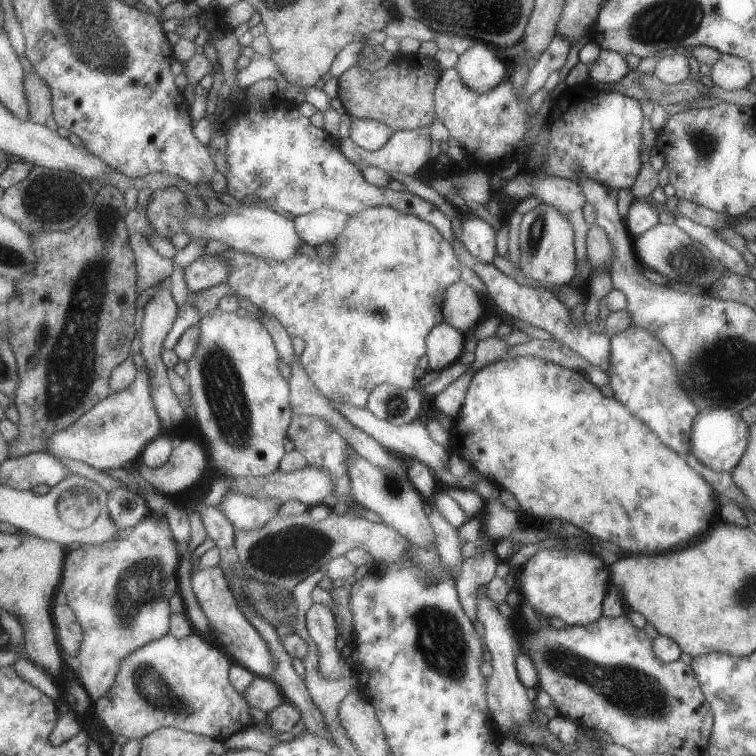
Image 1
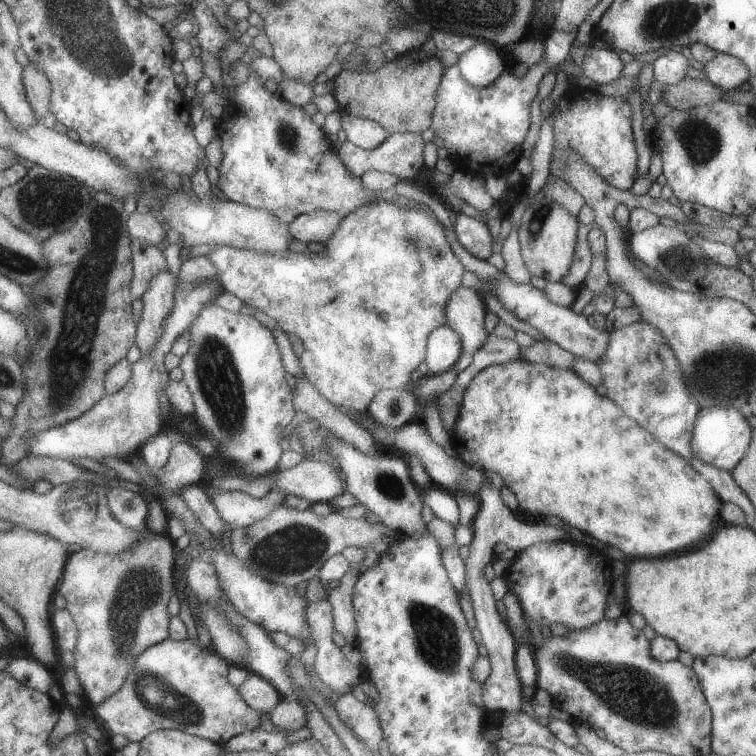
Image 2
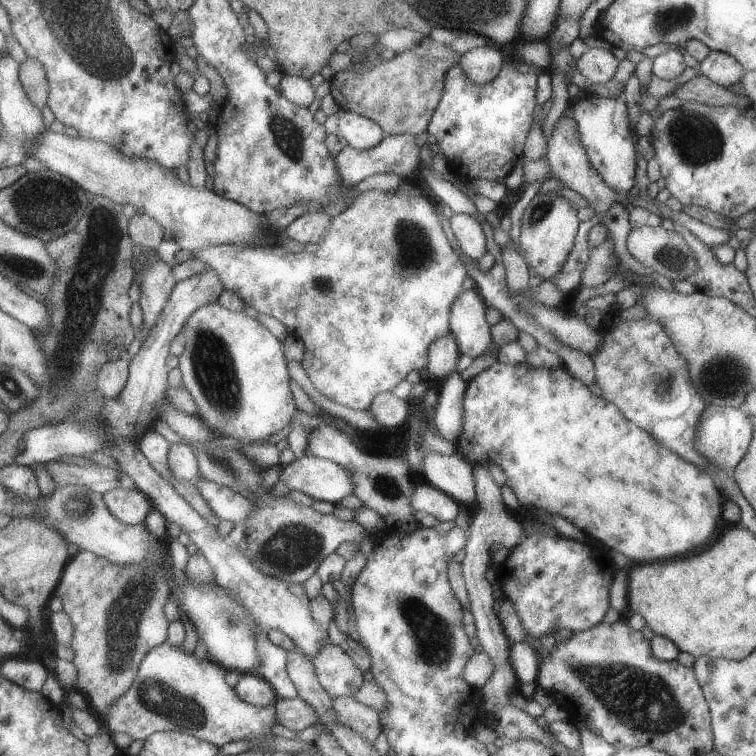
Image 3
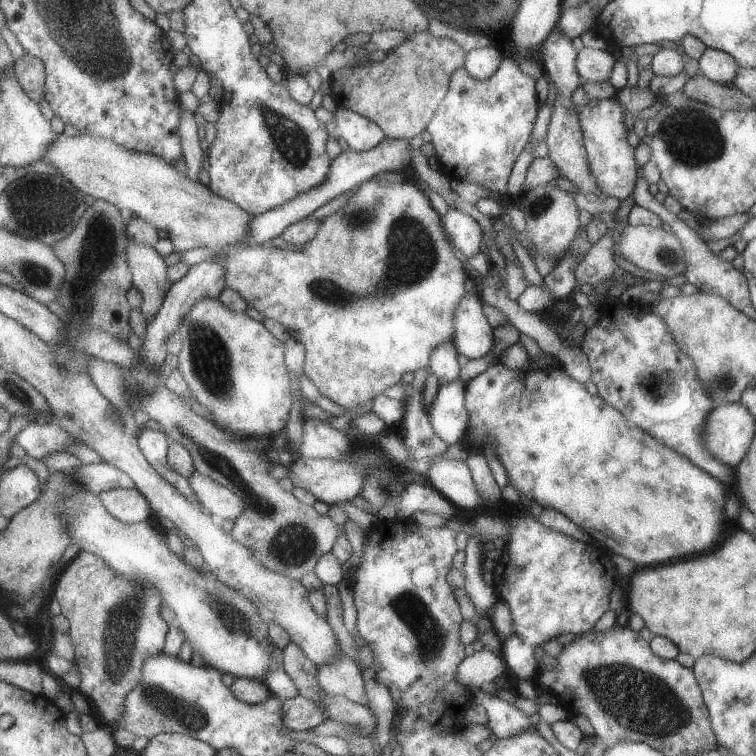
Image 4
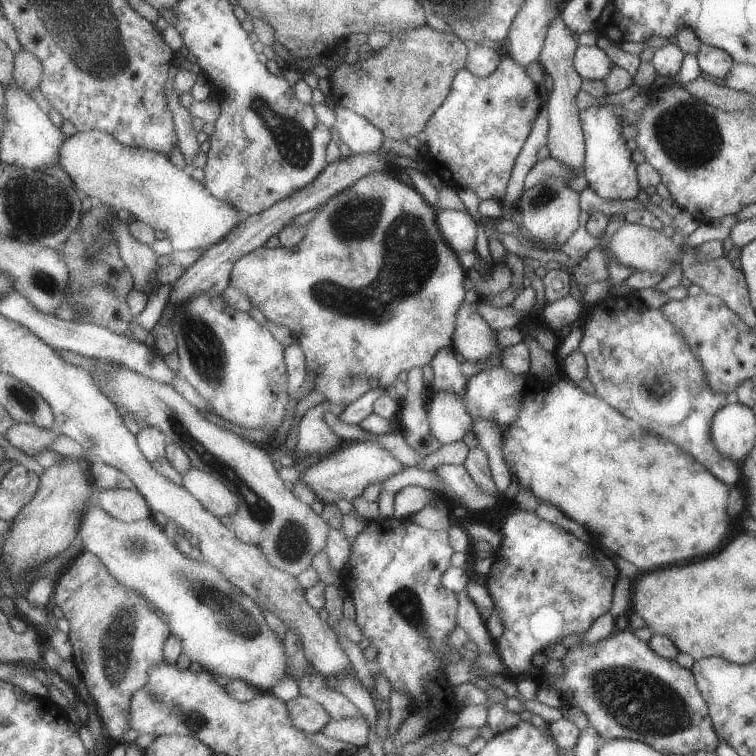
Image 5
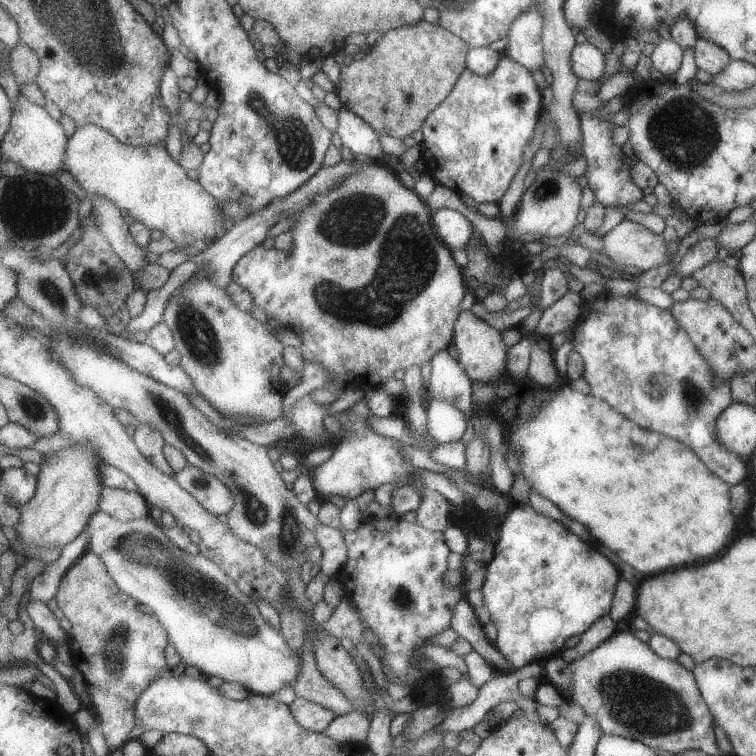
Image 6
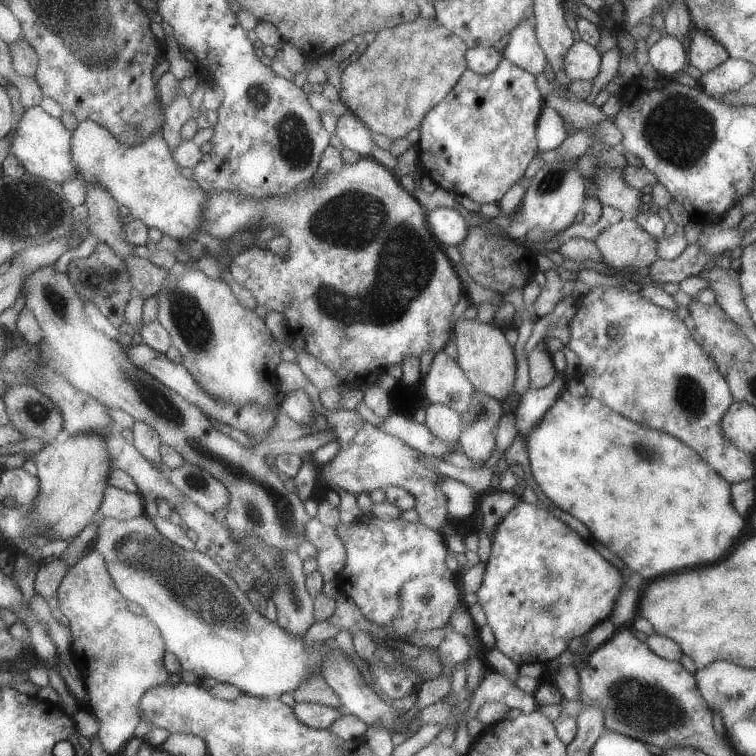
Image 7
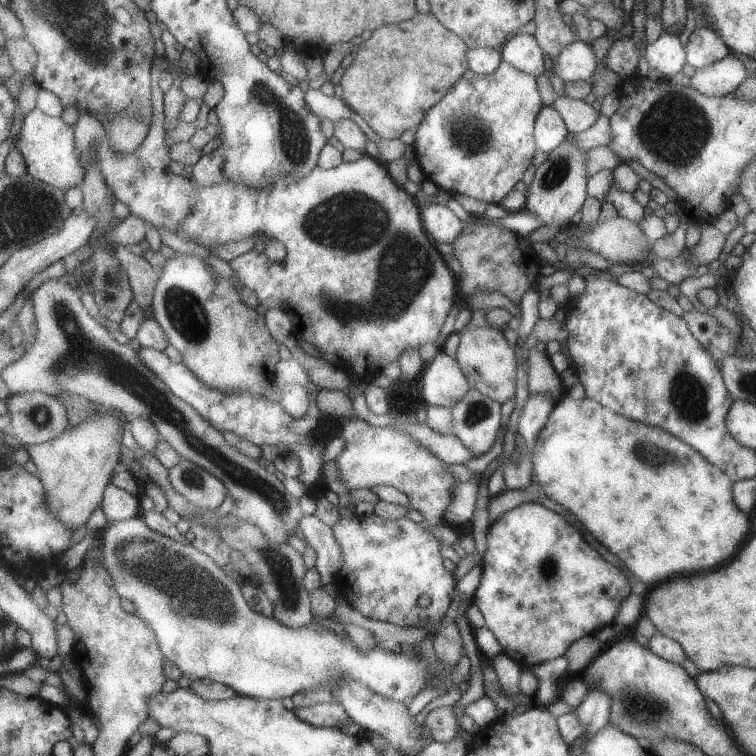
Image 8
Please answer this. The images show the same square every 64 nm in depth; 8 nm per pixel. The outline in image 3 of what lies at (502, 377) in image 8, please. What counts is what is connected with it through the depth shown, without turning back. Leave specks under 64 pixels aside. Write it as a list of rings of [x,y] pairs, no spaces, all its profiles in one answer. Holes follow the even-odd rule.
[[[466,288],[451,307],[451,332],[462,355],[474,359],[489,350],[493,340],[486,310],[484,300],[471,288]]]

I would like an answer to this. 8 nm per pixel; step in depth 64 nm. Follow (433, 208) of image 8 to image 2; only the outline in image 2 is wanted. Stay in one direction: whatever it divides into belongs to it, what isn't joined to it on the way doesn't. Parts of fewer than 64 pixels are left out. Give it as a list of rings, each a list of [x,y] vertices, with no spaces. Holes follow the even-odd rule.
[[[457,212],[453,230],[460,244],[477,259],[487,261],[497,250],[488,225],[482,220]]]

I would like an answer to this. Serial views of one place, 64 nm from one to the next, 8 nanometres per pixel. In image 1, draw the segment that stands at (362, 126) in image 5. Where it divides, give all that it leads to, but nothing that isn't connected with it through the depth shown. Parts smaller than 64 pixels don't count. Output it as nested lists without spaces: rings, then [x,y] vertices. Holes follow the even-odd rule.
[[[352,119],[350,138],[364,150],[380,150],[394,132],[389,126],[374,119]]]

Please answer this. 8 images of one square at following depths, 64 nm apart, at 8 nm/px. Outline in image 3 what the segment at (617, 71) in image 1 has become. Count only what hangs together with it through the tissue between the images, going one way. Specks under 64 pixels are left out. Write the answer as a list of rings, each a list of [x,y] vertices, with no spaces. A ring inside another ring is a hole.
[[[592,48],[575,60],[575,64],[590,83],[606,83],[613,79],[620,62],[611,50]]]

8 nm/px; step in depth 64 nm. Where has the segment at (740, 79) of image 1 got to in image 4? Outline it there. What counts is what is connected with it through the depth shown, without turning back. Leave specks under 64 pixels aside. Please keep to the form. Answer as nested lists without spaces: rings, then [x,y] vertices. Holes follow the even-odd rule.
[[[709,47],[705,48],[702,57],[697,62],[700,74],[724,85],[733,82],[739,68],[736,60],[730,54]]]

